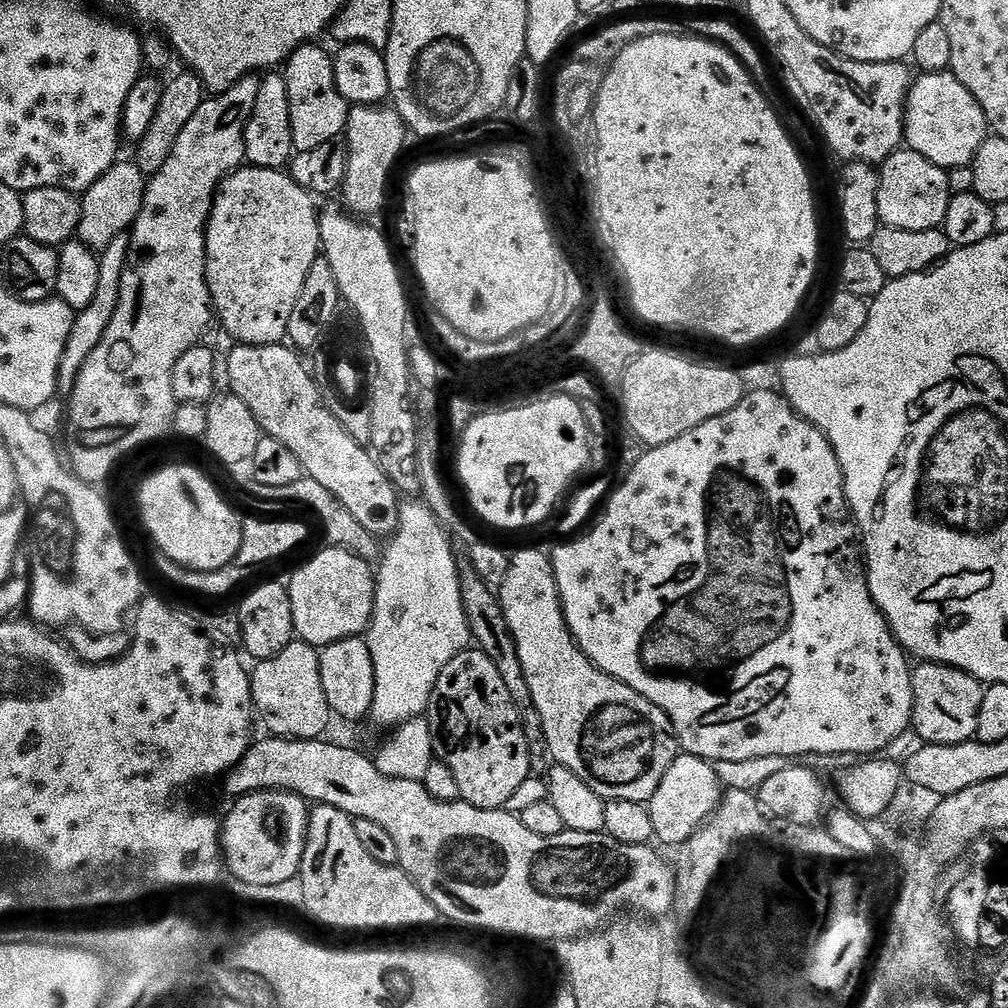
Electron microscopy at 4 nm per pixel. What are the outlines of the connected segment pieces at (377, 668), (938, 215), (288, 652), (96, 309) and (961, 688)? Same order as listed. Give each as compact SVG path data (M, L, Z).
M424 502L405 503L400 509L398 526L383 545L375 569L374 614L368 624L366 639L370 658L374 658L374 702L370 720L380 728L395 730L410 719L423 717L428 711L438 674L442 674L448 663L465 651L473 639L463 610L462 590L459 589L458 556L452 553L452 544L444 530L445 525L436 519Z
M904 146L884 161L879 174L878 214L883 227L898 230L930 230L943 225L948 203L953 197L948 190L948 172L945 169Z
M293 638L282 650L282 654L274 654L274 658L259 661L251 669L252 703L257 717L264 719L272 736L282 736L286 740L318 740L325 735L328 723L334 720L330 706L326 702L326 690L322 690L322 670L320 669L320 653L313 644L305 640Z
M123 232L118 234L118 238L114 238L114 242L110 242L110 246L106 246L104 252L99 253L98 291L94 293L90 306L86 306L76 313L74 326L70 330L70 338L66 338L66 350L62 350L62 362L58 362L56 390L61 397L71 396L78 374L82 370L82 366L86 366L86 358L90 358L90 354L94 354L98 342L102 342L102 334L106 334L106 326L110 326L110 318L114 318L114 310L118 310L118 298L122 294L122 274L128 265L131 241L131 235Z
M920 662L912 668L912 728L924 744L964 744L973 739L978 730L978 710L982 710L985 685L968 672L951 668L949 664Z

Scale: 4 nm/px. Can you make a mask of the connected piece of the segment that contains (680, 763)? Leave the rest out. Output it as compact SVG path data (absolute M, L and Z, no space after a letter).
M687 754L677 755L666 770L658 790L646 805L654 822L655 839L664 844L672 844L671 846L686 843L716 811L721 795L721 782L709 761Z

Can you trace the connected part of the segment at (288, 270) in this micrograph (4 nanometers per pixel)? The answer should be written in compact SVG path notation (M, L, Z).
M241 166L224 178L220 183L220 189L212 203L212 213L208 219L206 234L206 282L210 290L212 307L215 319L221 324L236 344L253 344L254 346L266 346L267 344L279 344L287 337L290 326L290 314L294 314L294 306L298 302L298 294L302 294L302 286L306 286L306 274L310 274L310 266L322 255L320 246L320 212L316 208L317 201L311 192L307 192L298 182L292 180L287 171L275 168L253 168Z

